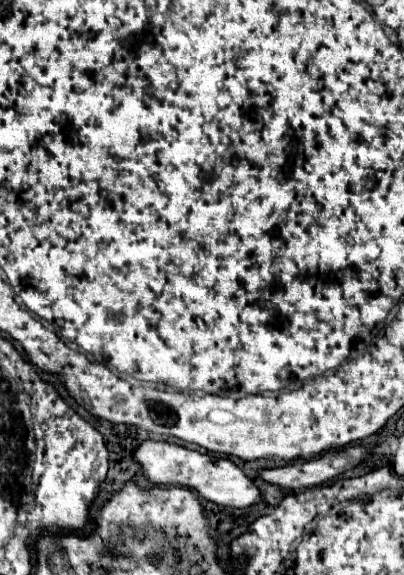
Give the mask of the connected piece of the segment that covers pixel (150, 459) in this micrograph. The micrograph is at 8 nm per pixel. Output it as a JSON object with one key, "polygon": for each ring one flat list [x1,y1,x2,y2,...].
{"polygon":[[146,440,134,452,134,458,140,462,144,474,148,476,148,480,152,484,184,486,184,488,198,492,202,498,206,498,214,504,232,506,232,508,248,508,260,500,260,490,230,460,216,460,216,458,212,458,208,454,200,454,196,450,188,450,188,448,182,448,176,444,168,444,168,442,152,442,152,440]]}

